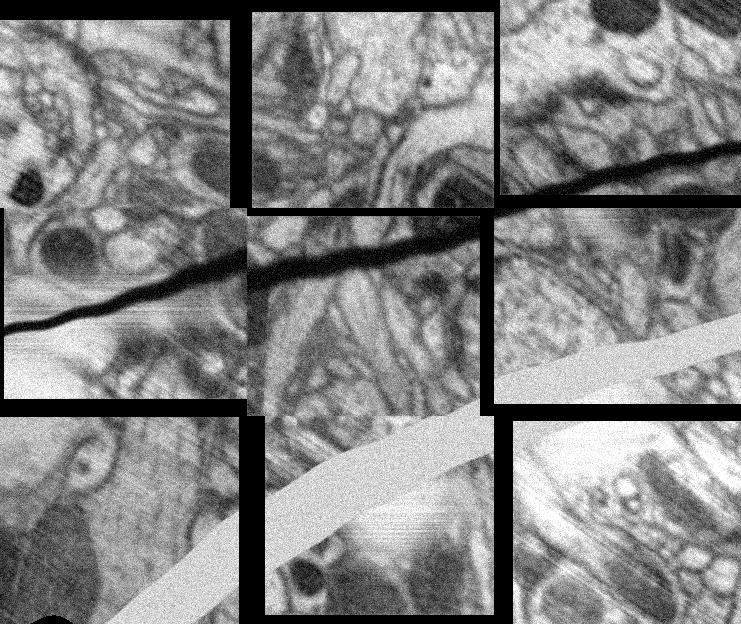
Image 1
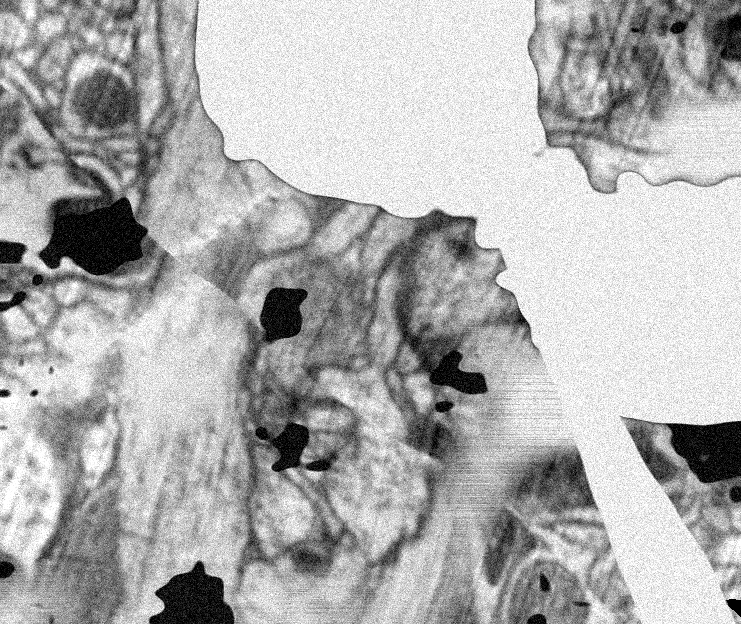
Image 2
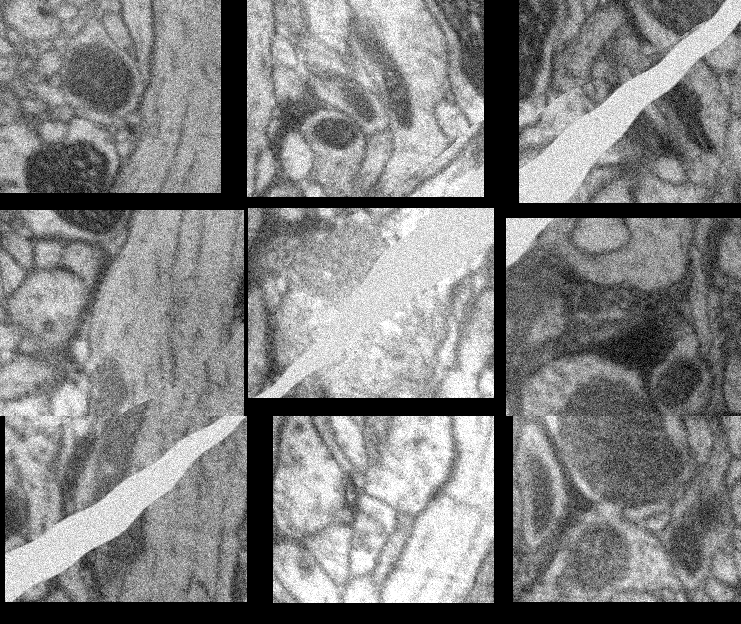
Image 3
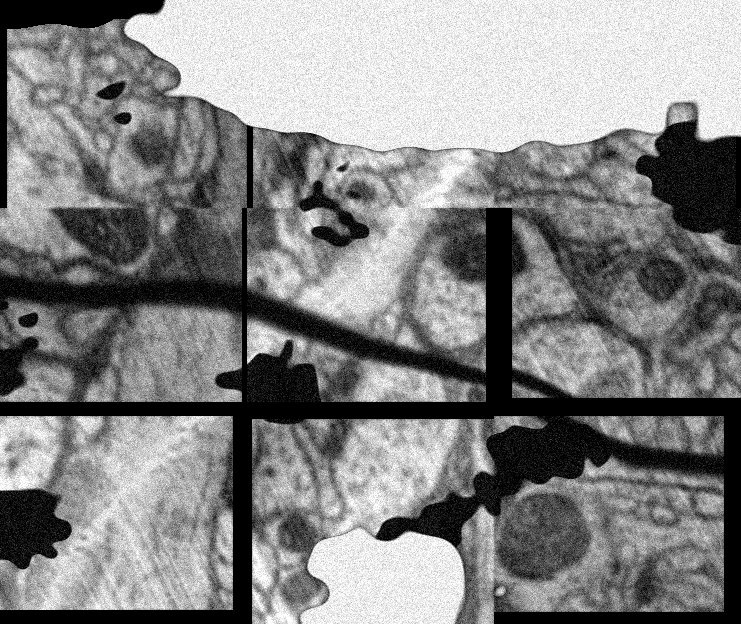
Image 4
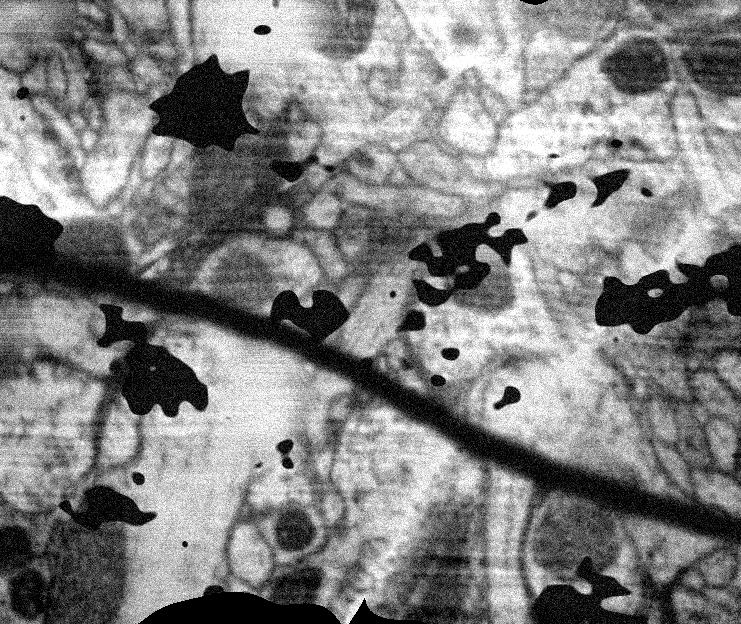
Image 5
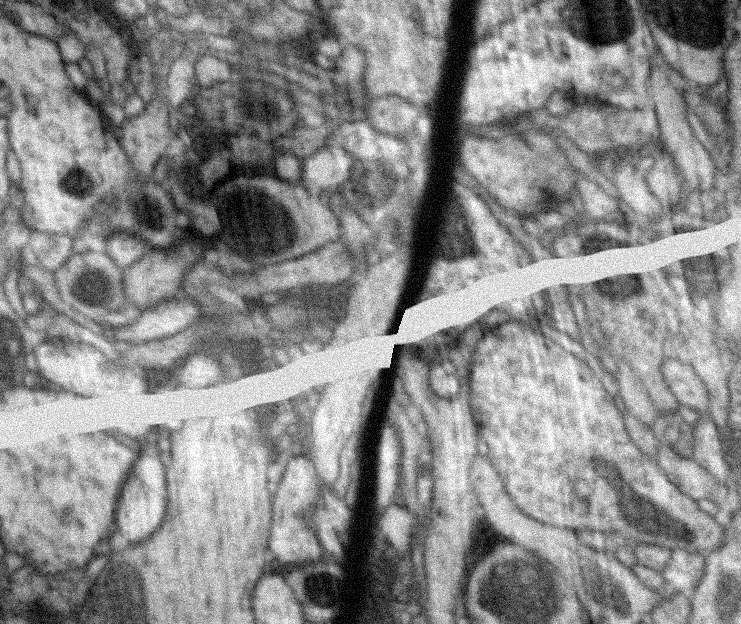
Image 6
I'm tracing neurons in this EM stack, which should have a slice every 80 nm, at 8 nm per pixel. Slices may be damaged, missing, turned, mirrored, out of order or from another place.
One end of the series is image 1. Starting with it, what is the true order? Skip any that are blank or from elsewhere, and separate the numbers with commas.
1, 6, 5, 4, 2, 3

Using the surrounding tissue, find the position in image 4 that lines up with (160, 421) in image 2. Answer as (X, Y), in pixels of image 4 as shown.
(157, 368)

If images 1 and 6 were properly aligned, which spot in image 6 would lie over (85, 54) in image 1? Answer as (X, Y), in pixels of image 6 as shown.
(119, 19)

